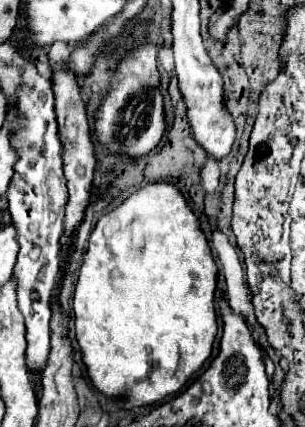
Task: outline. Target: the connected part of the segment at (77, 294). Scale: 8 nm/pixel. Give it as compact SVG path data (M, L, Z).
M154 183L154 185L146 185L144 189L132 193L124 203L120 203L116 209L108 211L106 215L102 215L88 239L88 249L82 257L82 267L78 273L78 281L76 281L76 289L74 289L74 301L72 301L72 309L74 309L74 329L76 329L76 339L80 343L82 349L82 359L86 363L88 375L92 379L92 383L98 387L98 391L102 391L106 397L126 397L126 407L140 407L140 405L150 405L150 403L158 403L168 395L174 395L202 365L204 361L210 357L212 353L212 343L216 337L216 307L214 307L214 291L216 291L216 275L218 275L218 267L212 259L208 241L200 229L200 223L196 219L196 215L192 213L192 209L188 207L186 199L182 197L182 193L172 185L172 183Z

